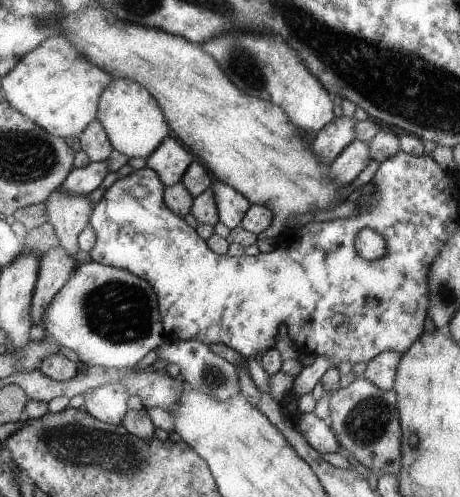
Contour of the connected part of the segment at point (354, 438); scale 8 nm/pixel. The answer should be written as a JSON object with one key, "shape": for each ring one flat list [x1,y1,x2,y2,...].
{"shape":[[360,378,347,387,339,388,329,400,330,424,337,433,337,441,374,474,401,474,403,430,394,388,382,390,366,378]]}

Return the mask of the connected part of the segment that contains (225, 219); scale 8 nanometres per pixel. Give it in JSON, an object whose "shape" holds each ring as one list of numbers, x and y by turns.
{"shape":[[214,179,211,184,215,194,215,203,219,221,232,230,245,218,246,211,252,206,251,202,233,185]]}

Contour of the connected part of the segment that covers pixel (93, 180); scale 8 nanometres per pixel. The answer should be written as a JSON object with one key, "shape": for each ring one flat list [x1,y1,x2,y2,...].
{"shape":[[107,161,91,162,86,168,74,168,60,188,71,195,89,195,101,186,107,174]]}

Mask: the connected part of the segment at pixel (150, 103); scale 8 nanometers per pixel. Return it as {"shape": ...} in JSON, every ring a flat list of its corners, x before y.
{"shape":[[114,78,113,84,101,96,97,119,104,125,114,148,129,159,147,159,170,134,167,118,157,99,145,86,130,79]]}

